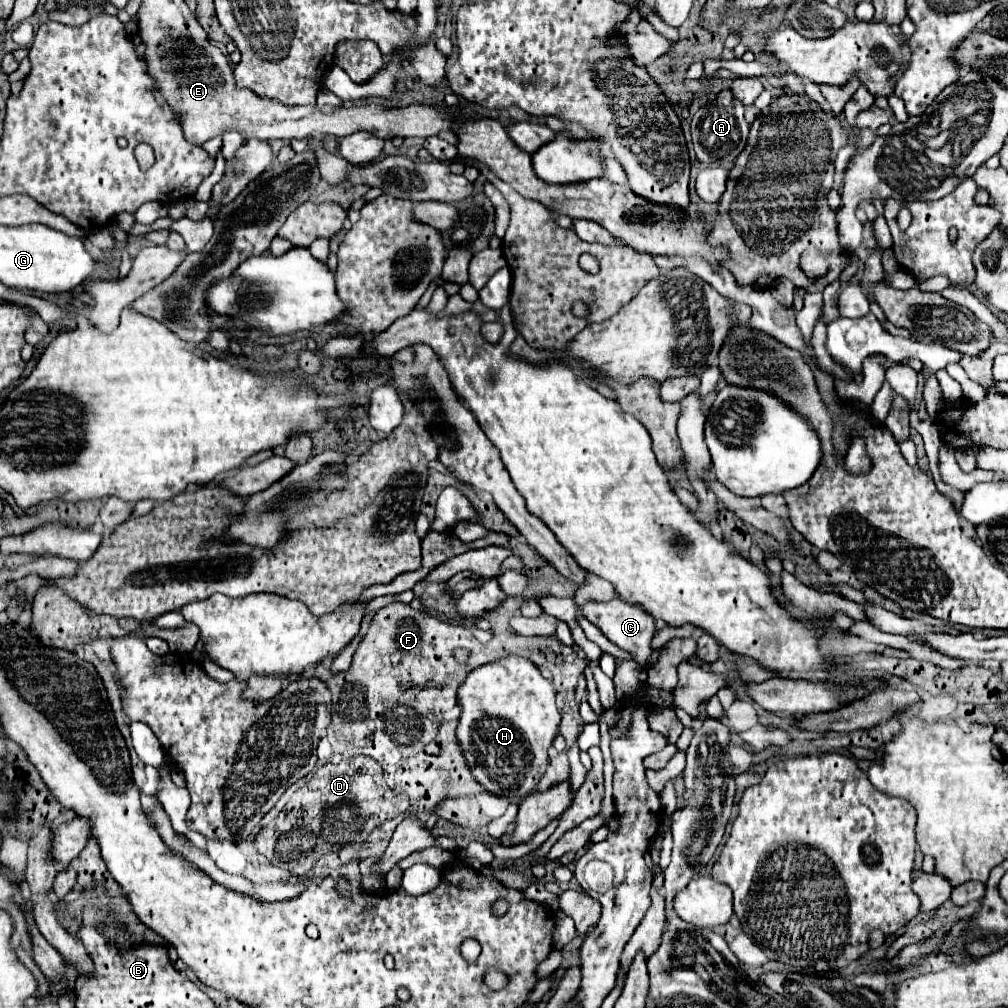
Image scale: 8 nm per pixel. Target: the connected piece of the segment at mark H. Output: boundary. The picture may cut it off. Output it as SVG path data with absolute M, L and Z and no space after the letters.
M506 655L502 659L476 667L458 687L462 717L456 735L474 779L480 781L488 791L504 797L524 797L538 783L538 779L546 771L548 749L560 725L560 711L554 697L556 691L552 687L552 681L546 679L532 661L518 655Z

